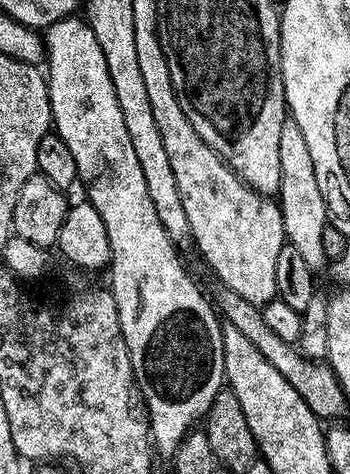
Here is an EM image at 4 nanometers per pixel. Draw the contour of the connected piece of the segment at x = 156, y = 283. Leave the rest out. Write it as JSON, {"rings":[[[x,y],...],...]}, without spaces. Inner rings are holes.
{"rings":[[[69,17],[60,19],[57,23],[51,23],[46,28],[46,34],[43,36],[44,46],[46,48],[46,78],[48,81],[48,96],[52,106],[52,127],[55,134],[70,145],[70,153],[74,153],[74,161],[78,165],[80,174],[79,182],[88,183],[87,202],[98,209],[98,214],[102,216],[102,221],[106,225],[106,233],[110,233],[110,253],[112,261],[110,272],[112,271],[112,284],[110,290],[114,301],[118,305],[118,321],[122,325],[124,340],[130,353],[132,362],[132,374],[136,384],[140,387],[140,392],[144,398],[144,403],[148,407],[148,422],[152,432],[152,441],[157,452],[160,451],[165,457],[175,455],[180,442],[188,436],[189,431],[193,430],[208,414],[210,405],[214,397],[225,386],[224,378],[224,327],[222,326],[221,316],[215,306],[206,296],[200,292],[200,287],[194,280],[188,276],[186,268],[180,264],[181,252],[175,243],[170,241],[166,229],[162,229],[162,221],[158,221],[158,212],[154,209],[154,201],[150,201],[150,193],[146,189],[146,177],[142,174],[142,165],[138,165],[138,156],[134,153],[134,145],[130,145],[130,133],[126,133],[126,121],[122,121],[122,109],[118,109],[118,97],[114,97],[114,85],[110,81],[110,73],[106,69],[106,57],[102,53],[102,45],[98,45],[98,37],[94,37],[94,29],[83,18]]]}

